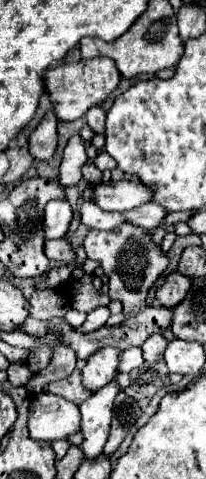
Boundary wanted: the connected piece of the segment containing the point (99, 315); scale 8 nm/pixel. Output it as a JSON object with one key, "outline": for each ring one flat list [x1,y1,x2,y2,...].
{"outline":[[97,307,95,311,91,311,91,313,87,315,87,321,85,321,79,329,75,329,75,331,79,331,79,333,91,333,91,331,97,331,101,325,107,323,109,317,111,317,109,307]]}

